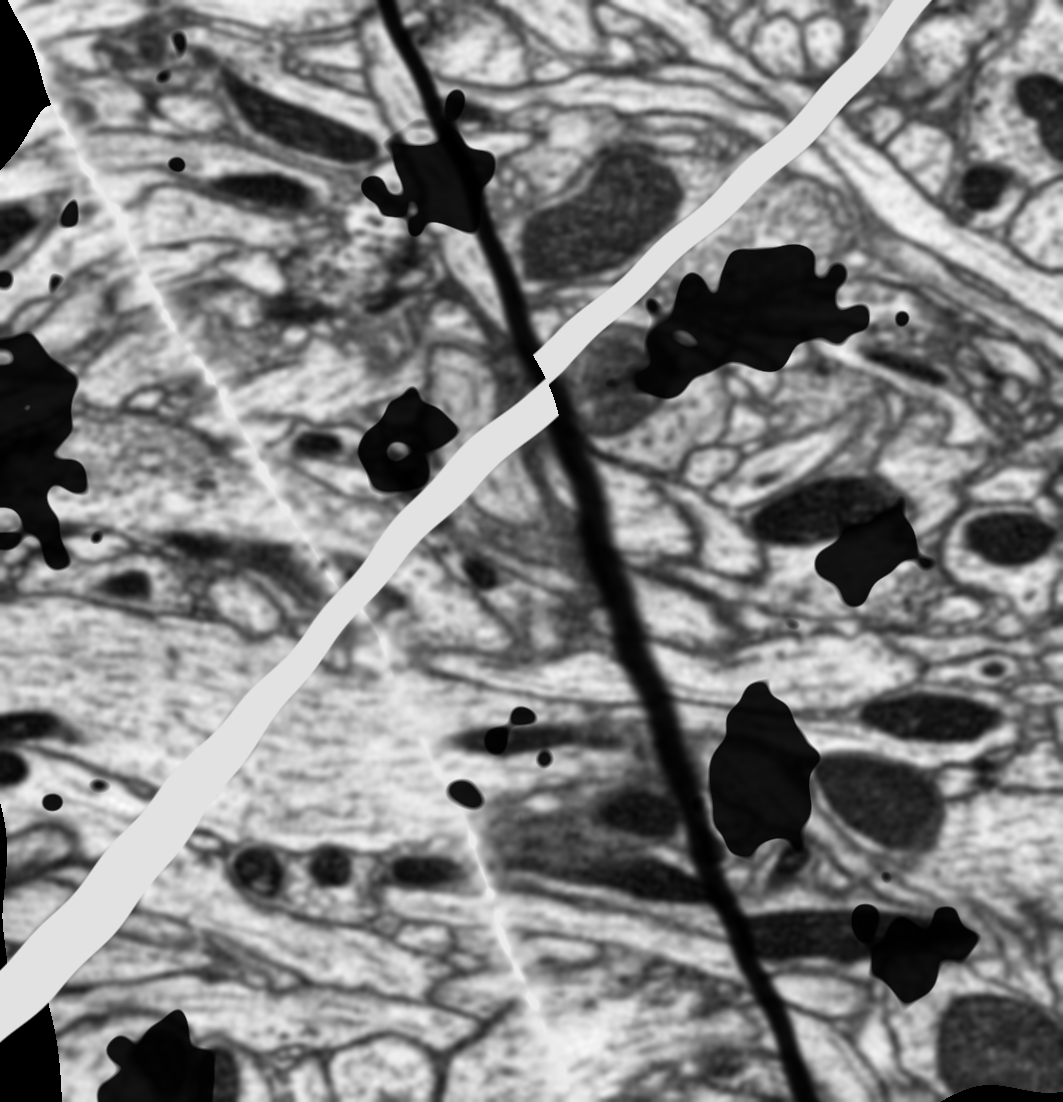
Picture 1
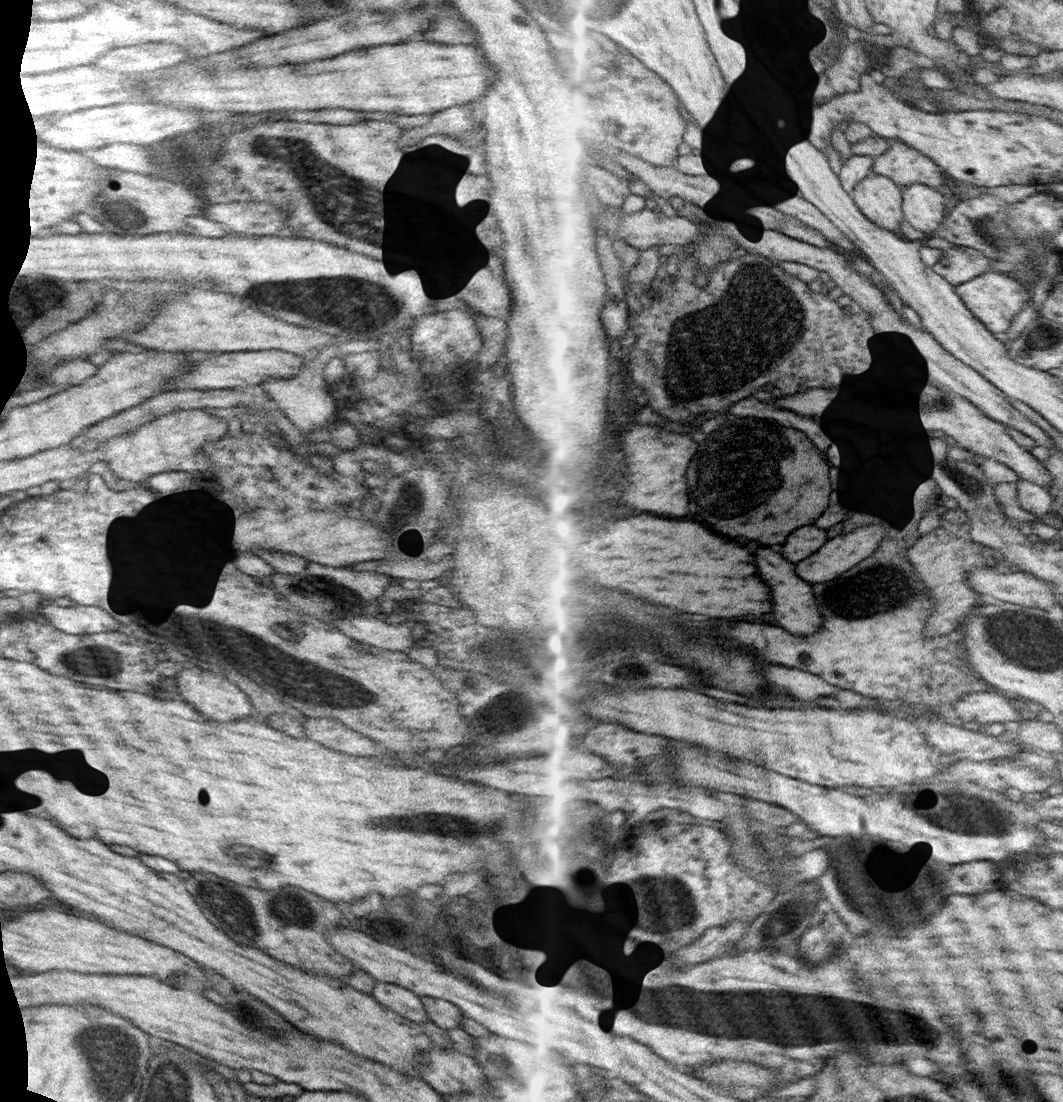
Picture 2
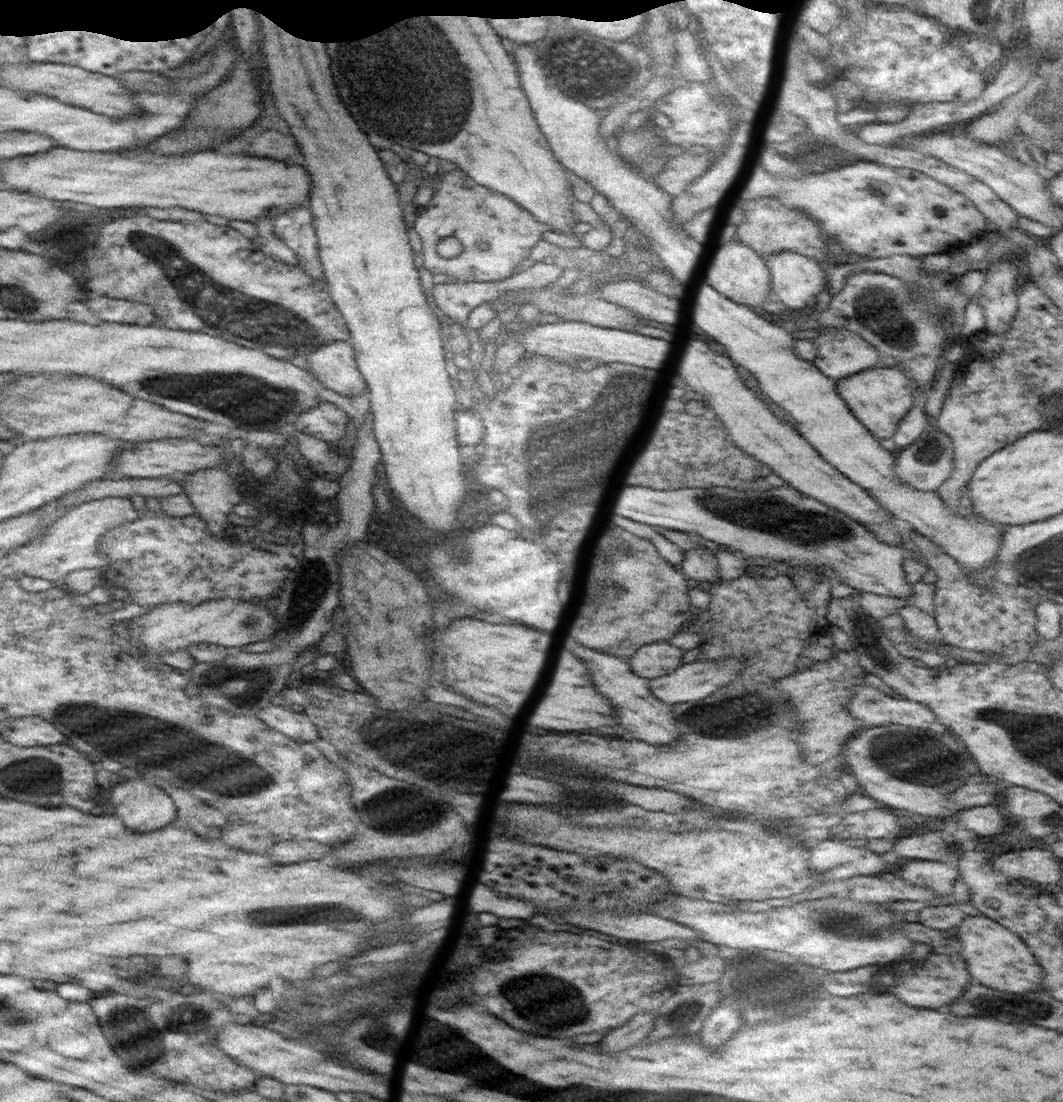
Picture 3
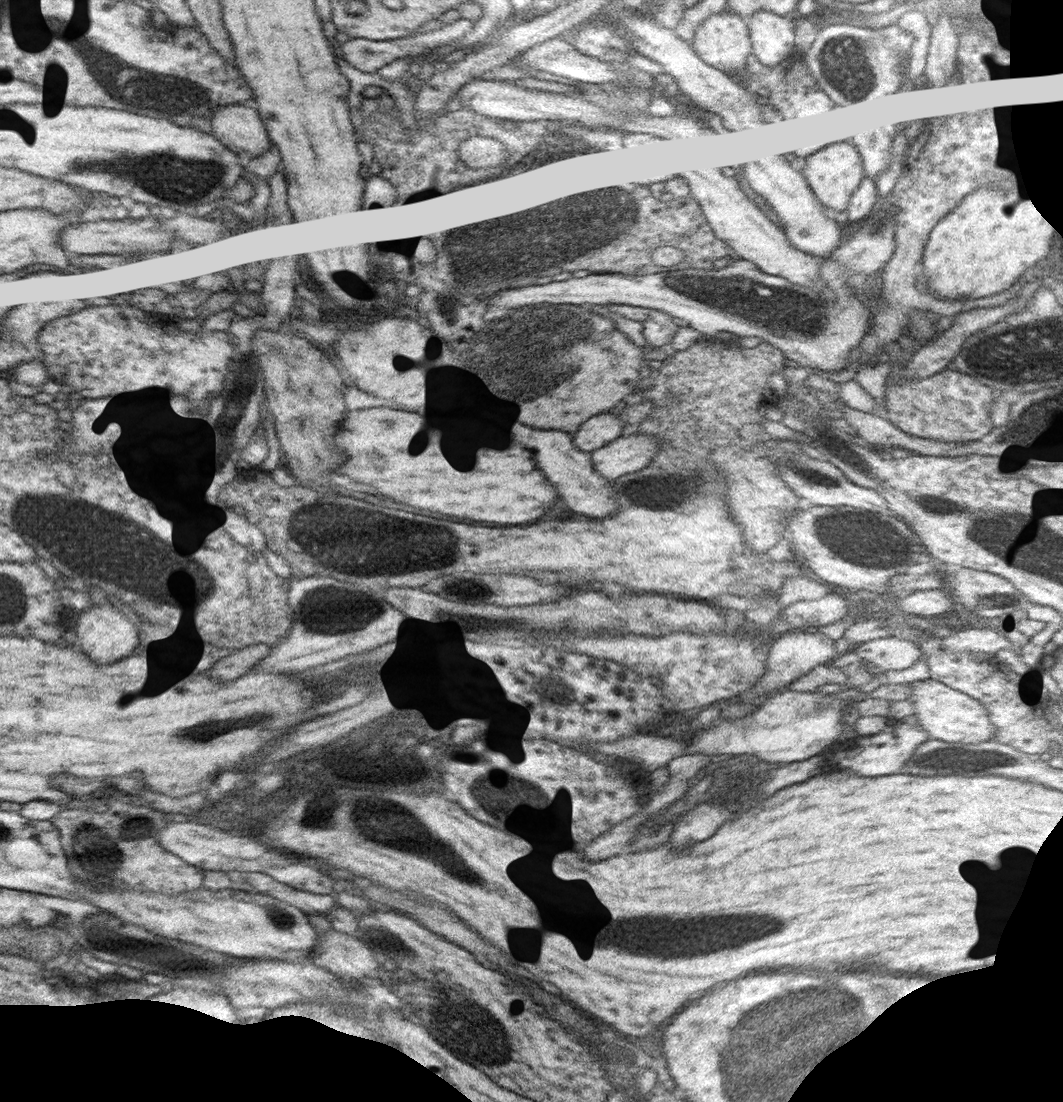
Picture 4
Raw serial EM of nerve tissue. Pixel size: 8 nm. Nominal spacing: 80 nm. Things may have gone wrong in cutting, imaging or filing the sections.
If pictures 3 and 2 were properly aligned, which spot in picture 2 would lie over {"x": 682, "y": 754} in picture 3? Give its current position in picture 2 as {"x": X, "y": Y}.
{"x": 813, "y": 635}

